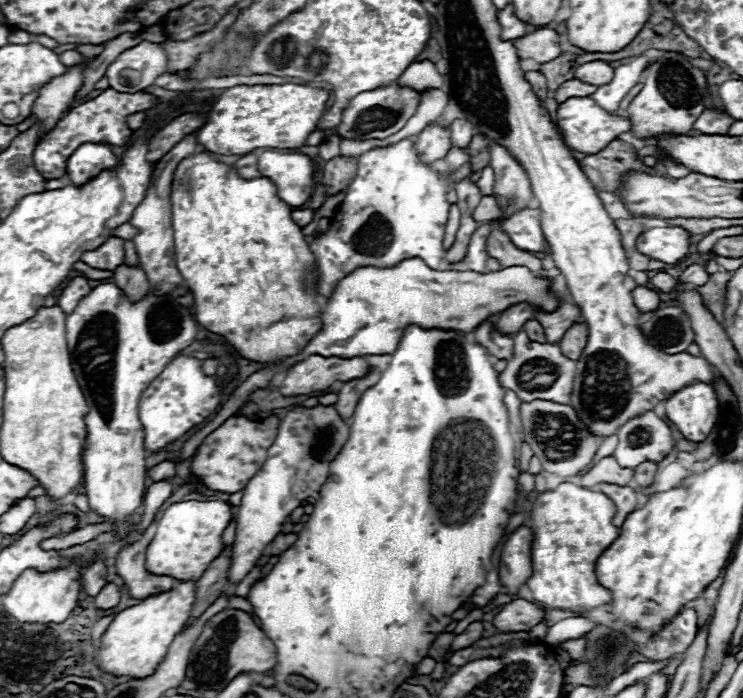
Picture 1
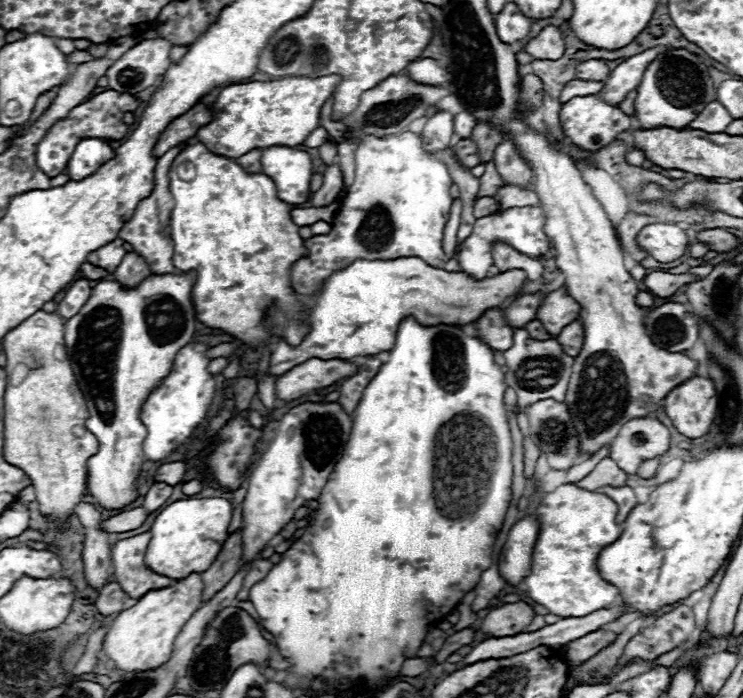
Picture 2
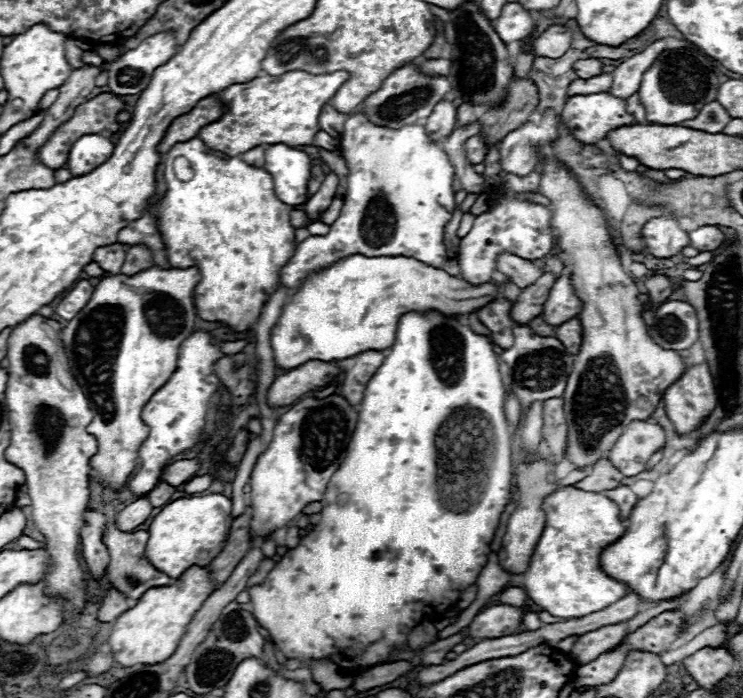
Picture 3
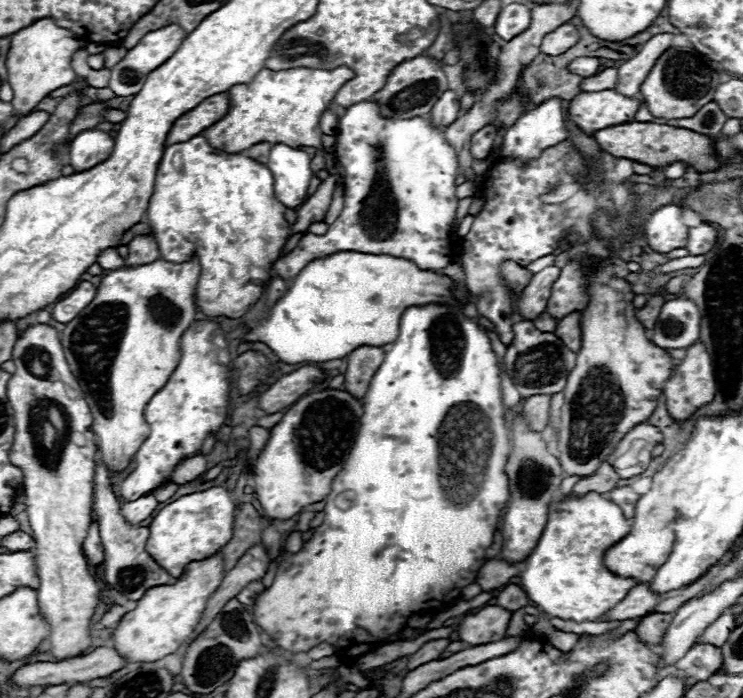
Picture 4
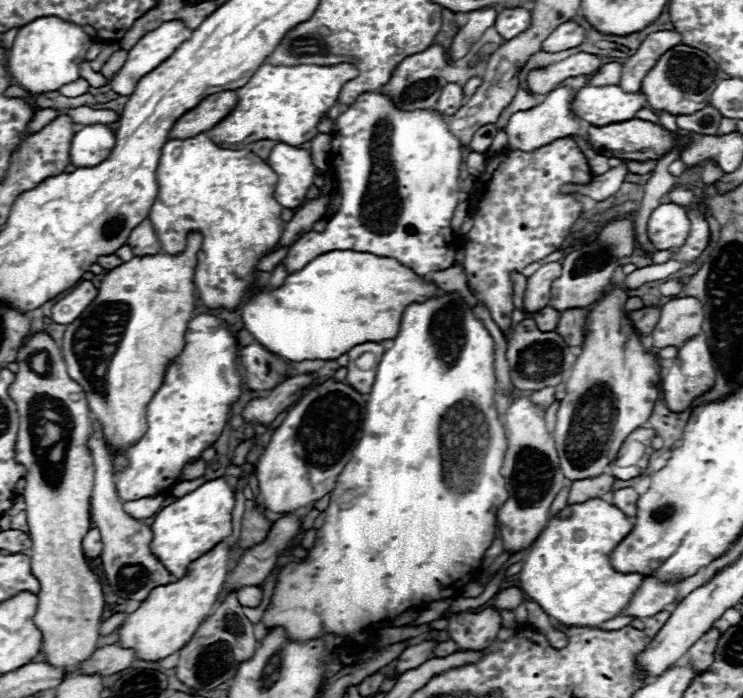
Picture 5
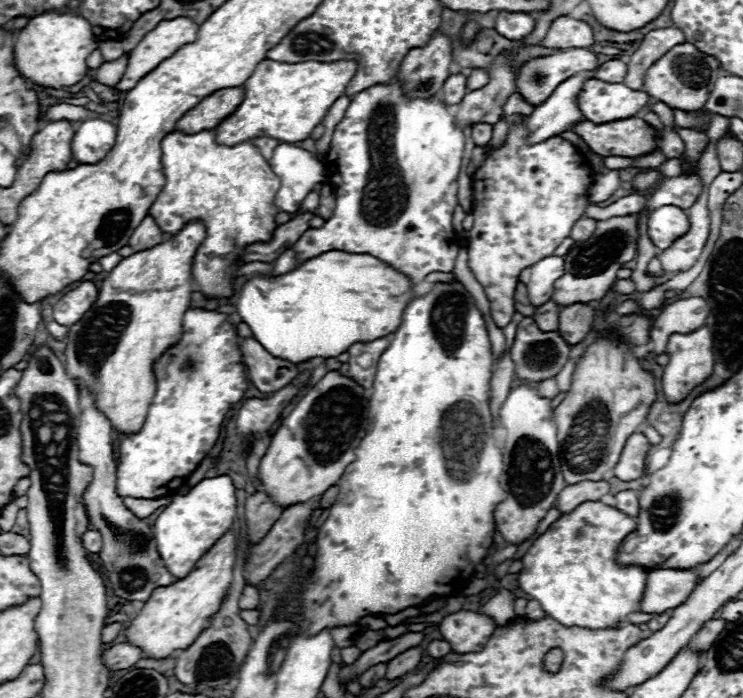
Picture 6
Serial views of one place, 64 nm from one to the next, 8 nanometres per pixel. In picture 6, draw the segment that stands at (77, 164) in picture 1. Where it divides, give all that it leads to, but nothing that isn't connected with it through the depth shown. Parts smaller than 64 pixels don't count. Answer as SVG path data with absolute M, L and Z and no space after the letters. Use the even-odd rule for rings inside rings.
M96 118L78 126L72 138L72 158L78 164L96 164L100 162L116 140L116 126Z

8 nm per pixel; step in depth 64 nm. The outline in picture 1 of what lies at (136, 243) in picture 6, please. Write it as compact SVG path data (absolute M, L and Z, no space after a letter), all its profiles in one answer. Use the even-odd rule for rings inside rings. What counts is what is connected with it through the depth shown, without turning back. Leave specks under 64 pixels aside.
M118 266L114 270L114 284L132 300L138 302L146 296L148 292L148 280L146 274L140 270L140 266L128 268L128 266Z

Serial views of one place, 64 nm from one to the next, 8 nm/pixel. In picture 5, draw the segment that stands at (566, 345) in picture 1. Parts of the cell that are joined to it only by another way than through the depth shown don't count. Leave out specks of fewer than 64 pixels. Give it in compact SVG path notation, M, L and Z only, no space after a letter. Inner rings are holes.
M572 308L562 312L556 332L564 338L568 346L580 346L584 340L584 320L586 320L588 310L586 308Z

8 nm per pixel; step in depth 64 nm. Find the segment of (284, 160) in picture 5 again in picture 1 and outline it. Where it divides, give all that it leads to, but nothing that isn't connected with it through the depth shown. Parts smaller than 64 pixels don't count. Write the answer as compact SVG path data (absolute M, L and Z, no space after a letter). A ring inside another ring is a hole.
M262 152L258 156L258 172L276 184L278 196L288 206L302 206L312 196L312 162L304 154Z

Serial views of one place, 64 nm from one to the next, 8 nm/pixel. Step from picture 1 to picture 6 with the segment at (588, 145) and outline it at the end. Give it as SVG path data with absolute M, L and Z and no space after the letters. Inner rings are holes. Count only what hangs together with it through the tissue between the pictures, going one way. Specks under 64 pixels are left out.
M592 78L584 82L576 102L586 120L604 124L636 116L650 104L650 96L642 90L630 90L624 84L608 84Z

